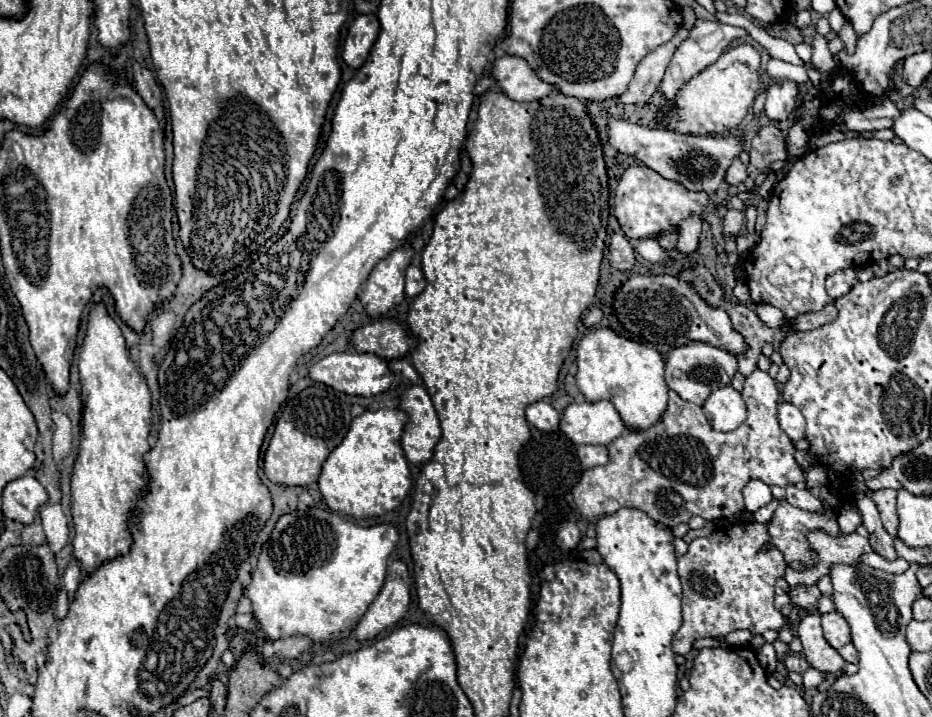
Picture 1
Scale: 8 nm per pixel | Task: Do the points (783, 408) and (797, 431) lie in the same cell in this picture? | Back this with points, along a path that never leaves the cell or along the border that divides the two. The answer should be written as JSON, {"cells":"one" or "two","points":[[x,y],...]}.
{"cells":"one","points":[[786,420],[800,426]]}

